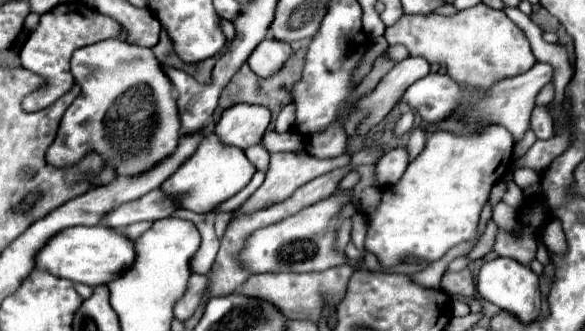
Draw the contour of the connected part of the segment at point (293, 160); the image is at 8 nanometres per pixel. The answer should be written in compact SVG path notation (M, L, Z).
M272 153L270 155L270 167L266 171L266 181L262 183L262 187L244 203L244 211L250 213L250 211L258 211L258 209L264 209L264 207L270 207L270 203L280 203L284 199L288 199L298 187L302 187L304 183L308 183L310 179L318 177L318 175L324 175L332 169L345 167L350 163L350 156L335 157L331 159L320 159L320 157L314 157L312 153Z

